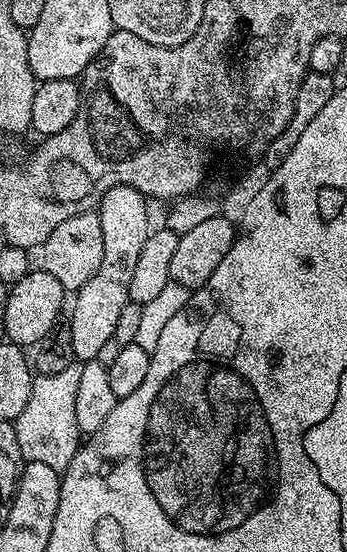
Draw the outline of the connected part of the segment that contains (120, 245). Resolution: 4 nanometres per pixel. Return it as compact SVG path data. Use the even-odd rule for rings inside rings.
M115 186L110 188L102 196L98 207L98 213L102 220L102 264L98 264L98 272L82 284L80 290L75 291L76 303L72 306L72 318L68 322L70 328L70 340L74 340L74 359L77 363L95 362L101 357L100 353L107 348L108 342L114 339L114 328L118 328L118 316L122 308L126 308L129 302L130 280L133 279L134 268L137 265L138 256L141 255L142 244L150 233L148 226L149 199L138 193L132 186Z

